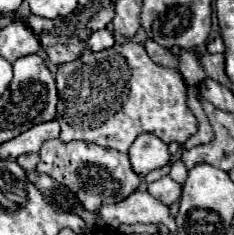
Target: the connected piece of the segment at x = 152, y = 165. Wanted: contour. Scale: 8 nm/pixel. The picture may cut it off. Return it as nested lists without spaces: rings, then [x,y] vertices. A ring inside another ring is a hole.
[[[150,132],[138,134],[138,138],[132,142],[132,146],[128,150],[128,156],[130,156],[130,168],[138,176],[146,176],[148,172],[152,172],[156,168],[166,166],[170,160],[168,146]]]

